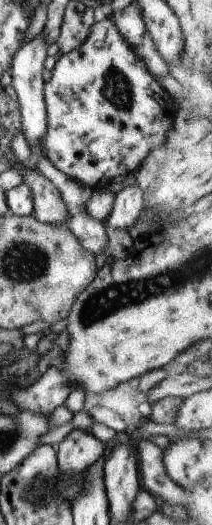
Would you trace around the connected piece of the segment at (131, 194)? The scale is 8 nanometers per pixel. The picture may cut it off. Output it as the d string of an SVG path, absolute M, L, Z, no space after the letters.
M138 185L124 187L116 194L116 200L107 223L114 229L134 232L135 225L146 204L143 190Z

